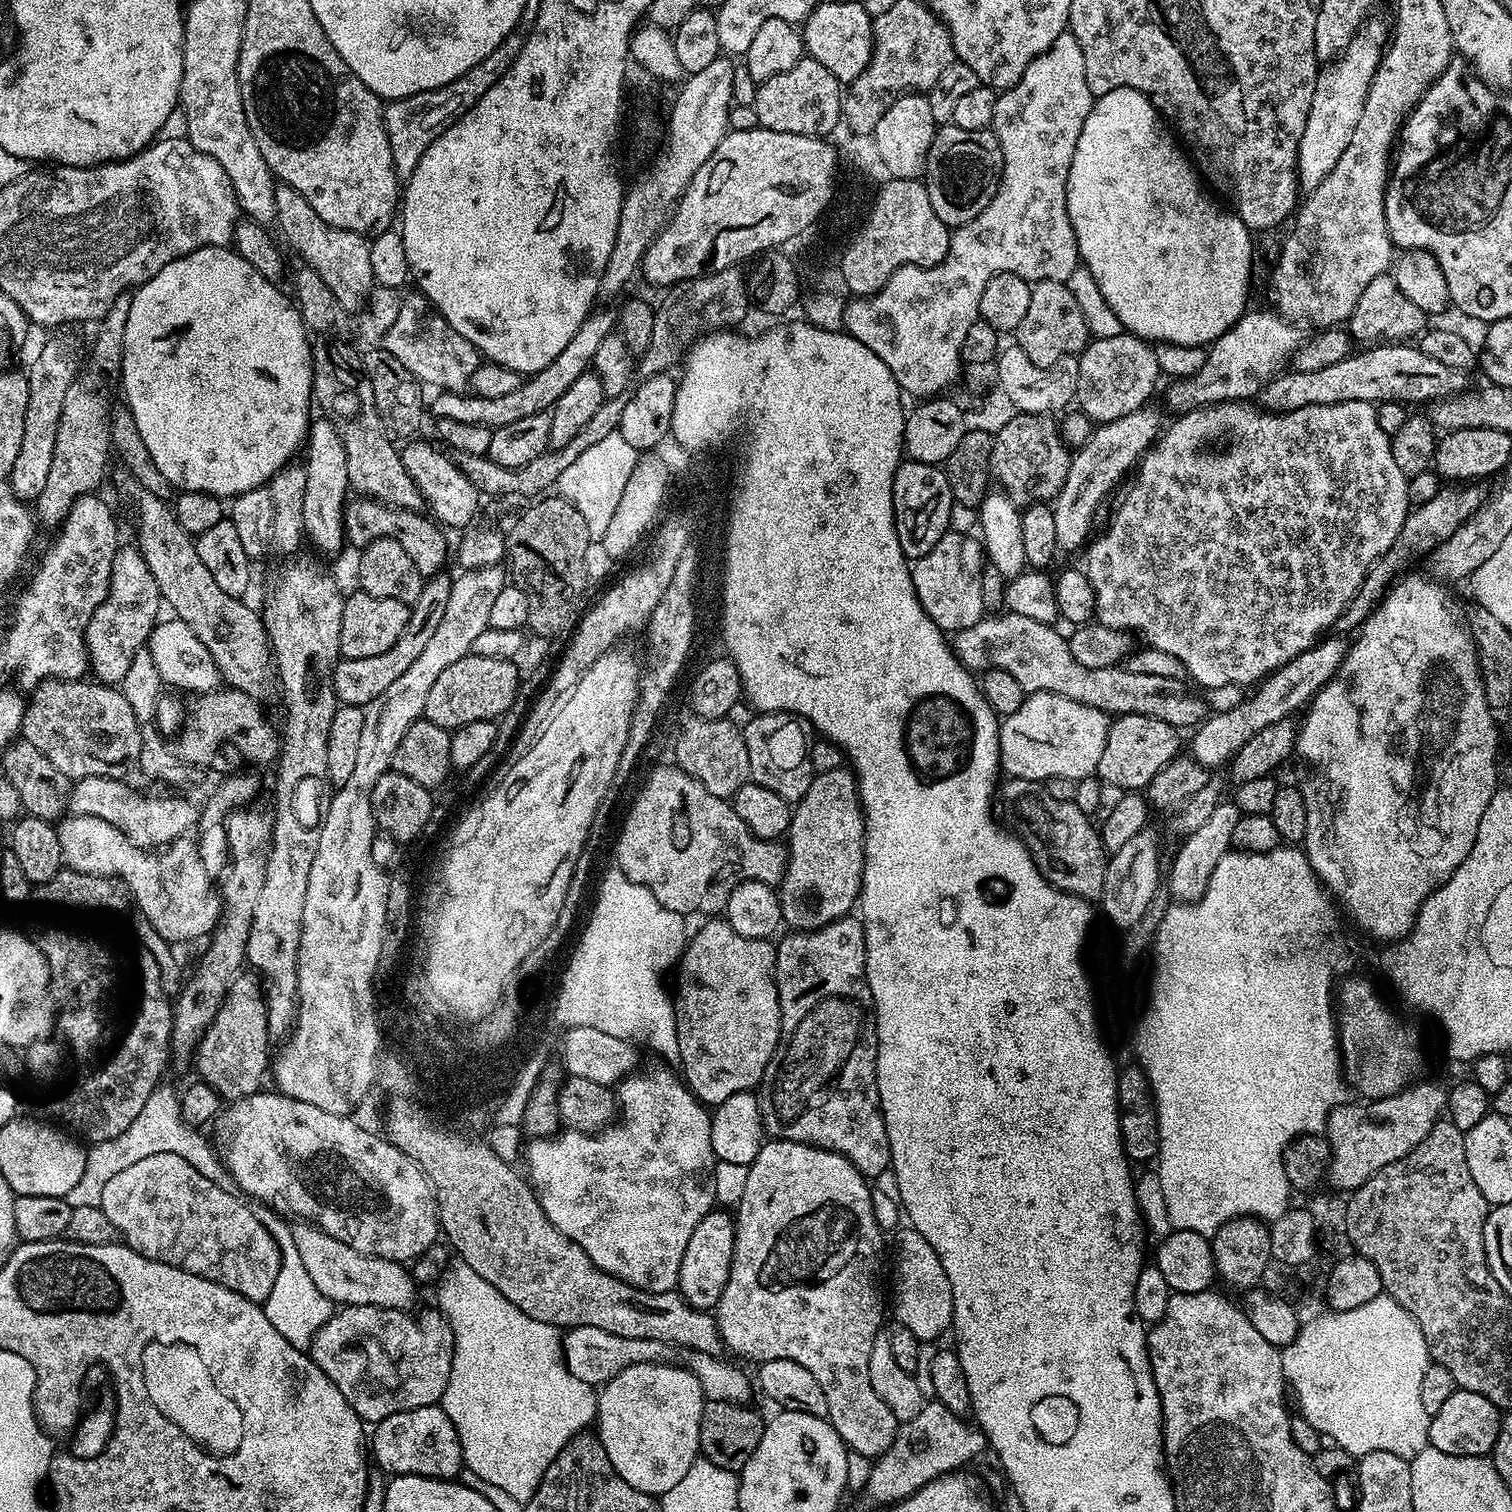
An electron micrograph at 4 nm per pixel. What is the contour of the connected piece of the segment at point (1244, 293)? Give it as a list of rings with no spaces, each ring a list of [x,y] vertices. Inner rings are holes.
[[[1133,88],[1110,90],[1110,94],[1095,97],[1090,114],[1086,114],[1082,134],[1078,134],[1078,146],[1074,146],[1074,162],[1070,162],[1070,178],[1067,186],[1068,213],[1070,224],[1074,226],[1083,267],[1088,268],[1094,280],[1098,282],[1102,296],[1106,298],[1114,314],[1118,314],[1121,325],[1132,335],[1142,340],[1155,342],[1157,345],[1177,344],[1183,348],[1198,348],[1211,345],[1212,341],[1217,340],[1223,332],[1234,327],[1249,307],[1248,283],[1252,280],[1252,239],[1254,236],[1235,212],[1227,207],[1219,208],[1208,197],[1209,189],[1202,183],[1202,177],[1195,163],[1190,159],[1189,153],[1181,147],[1177,137],[1171,131],[1168,133],[1164,129],[1163,123],[1165,124],[1165,121],[1157,112],[1156,107]]]

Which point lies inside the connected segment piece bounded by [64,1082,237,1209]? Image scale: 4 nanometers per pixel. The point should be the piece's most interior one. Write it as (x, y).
(159, 1129)

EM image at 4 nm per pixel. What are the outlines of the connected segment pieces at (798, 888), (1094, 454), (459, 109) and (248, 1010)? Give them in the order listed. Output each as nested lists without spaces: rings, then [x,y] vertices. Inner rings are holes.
[[[843,767],[813,775],[810,790],[806,790],[804,797],[795,805],[792,824],[786,833],[788,869],[778,884],[785,925],[792,924],[788,926],[796,930],[821,928],[849,915],[857,907],[860,887],[864,884],[864,822],[861,785],[855,771]]]
[[[1152,407],[1139,408],[1134,410],[1134,414],[1126,414],[1126,418],[1099,425],[1086,443],[1079,445],[1077,452],[1080,453],[1072,456],[1072,465],[1066,474],[1066,482],[1054,501],[1054,523],[1061,553],[1076,552],[1089,543],[1093,535],[1092,523],[1096,520],[1096,511],[1103,506],[1104,499],[1112,492],[1112,487],[1128,471],[1129,475],[1137,467],[1138,461],[1161,435],[1160,412]]]
[[[523,31],[511,32],[501,44],[494,46],[491,54],[486,54],[486,58],[478,62],[478,66],[470,66],[462,78],[454,78],[454,82],[441,88],[410,94],[410,98],[389,100],[384,104],[384,129],[386,138],[390,138],[390,154],[394,158],[397,181],[406,182],[410,174],[414,174],[414,166],[418,166],[418,158],[422,158],[422,154],[444,129],[459,116],[469,112],[480,101],[482,94],[486,94],[486,90],[490,90],[490,86],[494,86],[494,82],[498,82],[506,70],[510,70],[514,58],[522,50],[524,38]]]
[[[241,974],[233,980],[224,996],[222,1006],[218,1014],[209,1024],[204,1036],[200,1039],[200,1045],[194,1050],[194,1064],[196,1060],[196,1072],[201,1081],[209,1084],[213,1090],[225,1101],[241,1100],[247,1096],[261,1091],[264,1075],[270,1072],[270,1056],[268,1060],[268,1023],[266,1022],[266,1002],[264,990],[259,975]]]

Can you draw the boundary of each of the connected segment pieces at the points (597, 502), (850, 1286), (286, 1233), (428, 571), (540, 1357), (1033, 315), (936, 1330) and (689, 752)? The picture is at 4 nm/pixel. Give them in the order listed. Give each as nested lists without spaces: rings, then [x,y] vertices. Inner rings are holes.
[[[616,431],[609,437],[602,438],[597,445],[590,446],[573,465],[563,470],[556,487],[557,493],[571,502],[585,519],[591,541],[598,542],[604,538],[626,488],[627,479],[633,473],[639,457],[639,451],[630,446],[630,442]]]
[[[765,1139],[752,1164],[747,1166],[747,1171],[745,1190],[740,1202],[734,1208],[736,1241],[730,1266],[730,1278],[726,1282],[726,1290],[722,1290],[722,1298],[716,1303],[714,1309],[720,1339],[727,1347],[729,1344],[738,1355],[745,1356],[748,1360],[763,1362],[775,1360],[778,1356],[786,1356],[798,1362],[798,1366],[806,1366],[806,1370],[810,1370],[810,1374],[818,1378],[818,1386],[822,1386],[826,1394],[828,1407],[826,1418],[834,1426],[834,1430],[838,1430],[838,1434],[844,1439],[849,1449],[869,1458],[880,1456],[894,1442],[898,1421],[890,1410],[890,1406],[886,1406],[886,1402],[882,1402],[882,1398],[874,1394],[874,1386],[870,1386],[870,1350],[874,1350],[874,1342],[877,1336],[881,1335],[886,1324],[886,1319],[884,1320],[886,1300],[885,1297],[884,1300],[880,1297],[880,1259],[884,1256],[884,1236],[880,1233],[880,1220],[872,1209],[872,1192],[868,1189],[869,1181],[843,1153],[803,1140]]]
[[[268,1206],[257,1207],[255,1214],[270,1230],[270,1234],[280,1247],[278,1278],[274,1281],[274,1290],[270,1290],[270,1294],[262,1302],[264,1313],[266,1318],[270,1318],[270,1326],[274,1326],[274,1330],[278,1330],[278,1334],[282,1334],[286,1342],[290,1342],[295,1348],[307,1349],[318,1334],[318,1330],[322,1330],[325,1322],[332,1317],[334,1305],[331,1300],[325,1298],[322,1290],[318,1290],[318,1286],[314,1286],[310,1274],[306,1274],[306,1266],[302,1266],[302,1258],[298,1255],[298,1246],[294,1246],[289,1221],[284,1221],[283,1215],[277,1214]]]
[[[367,498],[349,499],[344,506],[344,539],[349,545],[353,544],[356,550],[363,550],[370,542],[374,542],[377,536],[389,536],[402,550],[406,550],[410,562],[427,578],[437,576],[439,572],[445,571],[448,556],[450,560],[450,548],[448,552],[448,540],[445,529],[429,518],[423,511],[411,508],[391,508],[380,500]]]
[[[456,1258],[453,1261],[453,1264],[441,1274],[440,1281],[436,1284],[436,1301],[434,1301],[435,1307],[447,1316],[450,1326],[454,1330],[454,1362],[450,1366],[450,1382],[446,1382],[446,1390],[442,1394],[439,1407],[443,1408],[448,1415],[458,1434],[464,1455],[464,1468],[478,1474],[478,1477],[483,1478],[486,1482],[506,1490],[511,1497],[526,1502],[532,1497],[537,1486],[540,1485],[544,1472],[555,1456],[575,1436],[585,1431],[591,1420],[593,1423],[597,1419],[596,1401],[598,1392],[593,1385],[582,1382],[582,1378],[574,1378],[574,1374],[564,1365],[561,1329],[546,1322],[538,1322],[526,1314],[522,1314],[522,1310],[515,1308],[504,1295],[498,1290],[494,1290],[494,1286],[490,1286],[490,1282],[486,1282],[486,1278],[482,1278],[482,1274],[478,1274],[478,1270],[474,1270],[465,1260]]]
[[[1038,280],[1032,284],[1030,306],[1022,317],[1022,326],[1014,333],[1015,343],[1024,351],[1026,358],[1039,368],[1054,366],[1063,356],[1076,356],[1090,343],[1088,322],[1074,294],[1070,294],[1063,280]]]
[[[904,1226],[900,1232],[900,1249],[896,1252],[896,1285],[892,1288],[890,1308],[896,1311],[895,1323],[906,1326],[914,1338],[922,1342],[939,1341],[943,1332],[947,1333],[952,1326],[952,1287],[950,1278],[946,1278],[946,1270],[942,1270],[942,1262],[938,1254],[934,1254],[934,1246],[918,1234],[911,1226]]]
[[[692,718],[676,740],[675,763],[680,769],[698,782],[702,782],[702,786],[706,786],[710,794],[725,798],[735,797],[736,791],[752,780],[750,754],[746,754],[746,742],[741,725],[731,724],[730,721],[728,718],[722,720]]]

